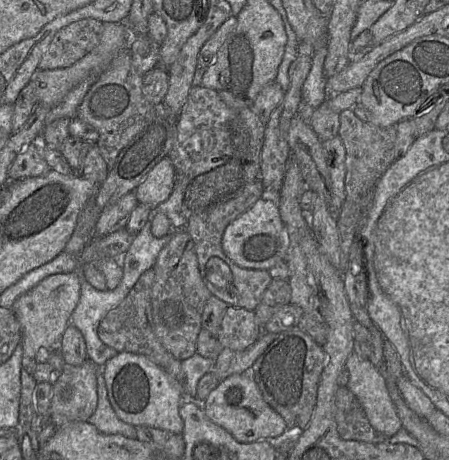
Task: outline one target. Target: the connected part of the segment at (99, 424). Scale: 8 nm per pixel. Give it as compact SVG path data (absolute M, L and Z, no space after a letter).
M96 366L98 403L95 412L87 419L87 422L93 424L102 434L120 434L127 438L136 439L135 427L122 421L110 404L103 376L105 366Z

